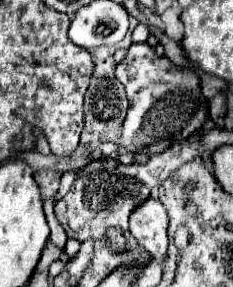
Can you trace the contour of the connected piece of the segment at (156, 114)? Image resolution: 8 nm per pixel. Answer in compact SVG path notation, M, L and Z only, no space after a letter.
M131 44L125 58L117 64L115 76L127 90L129 112L121 126L117 146L129 146L131 154L157 154L171 144L185 140L203 126L207 116L207 100L199 88L195 72L175 68L165 56L157 58L147 44Z

